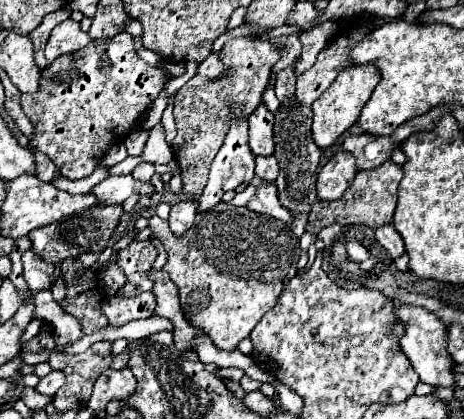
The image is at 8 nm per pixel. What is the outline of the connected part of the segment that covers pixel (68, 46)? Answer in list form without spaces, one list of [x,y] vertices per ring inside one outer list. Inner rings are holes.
[[[66,19],[52,29],[52,35],[46,43],[46,59],[48,59],[48,63],[52,63],[58,55],[78,51],[78,49],[86,47],[88,43],[90,43],[90,37],[86,31],[80,29],[80,23]]]

